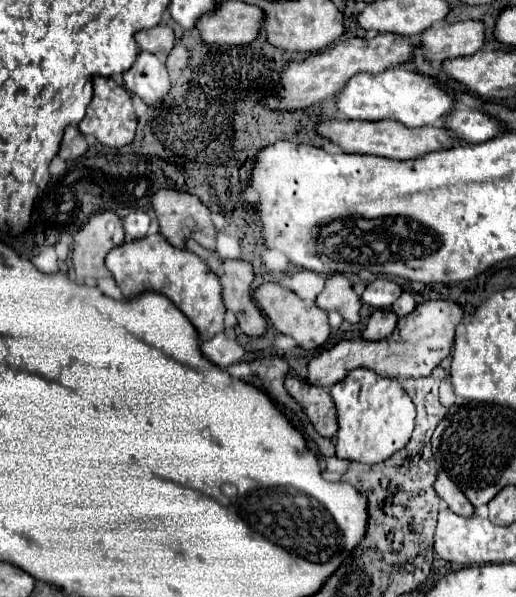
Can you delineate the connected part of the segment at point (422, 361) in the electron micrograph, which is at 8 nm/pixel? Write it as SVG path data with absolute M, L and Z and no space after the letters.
M424 301L416 305L412 313L400 317L394 333L388 335L386 339L370 343L364 343L364 339L340 341L332 349L324 351L320 357L312 359L308 363L306 381L310 381L310 385L320 385L324 389L330 389L334 383L342 381L352 369L358 367L372 369L380 377L392 377L392 379L428 377L440 365L440 361L448 357L450 347L454 345L456 327L460 325L462 317L464 311L454 301Z

